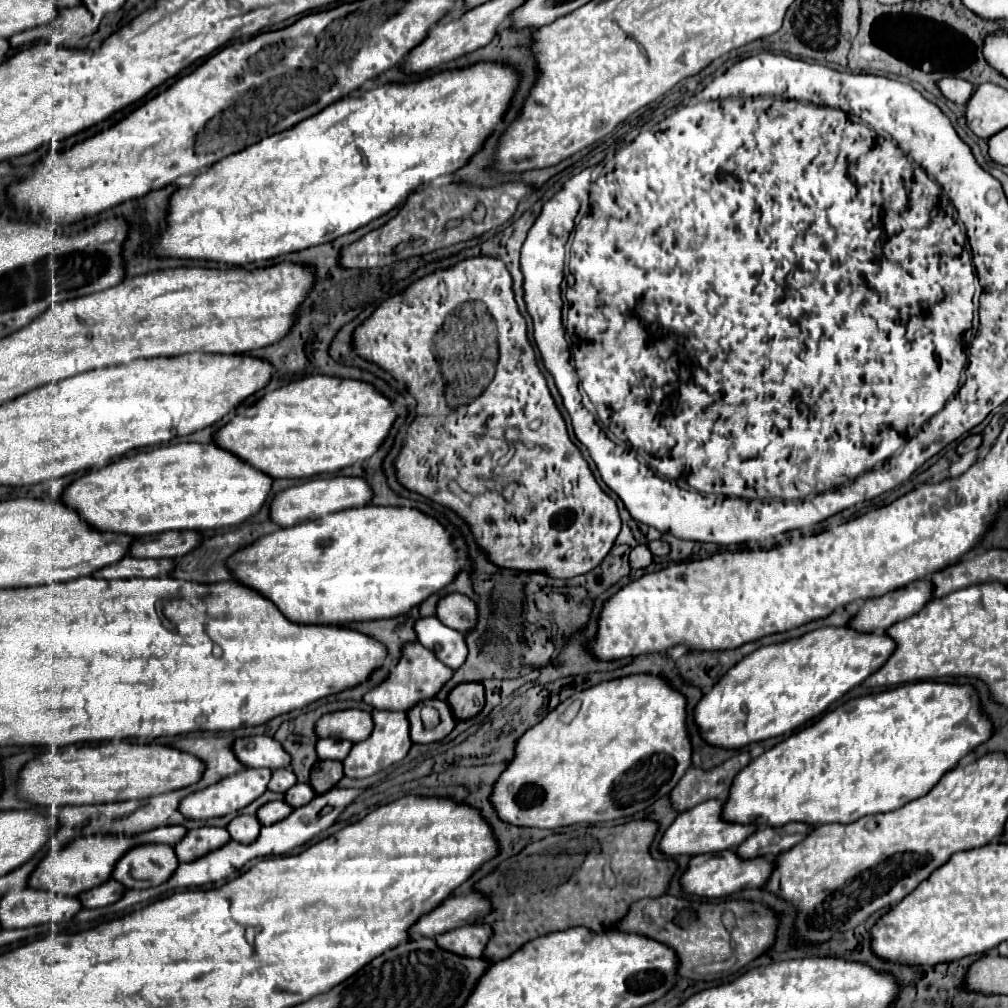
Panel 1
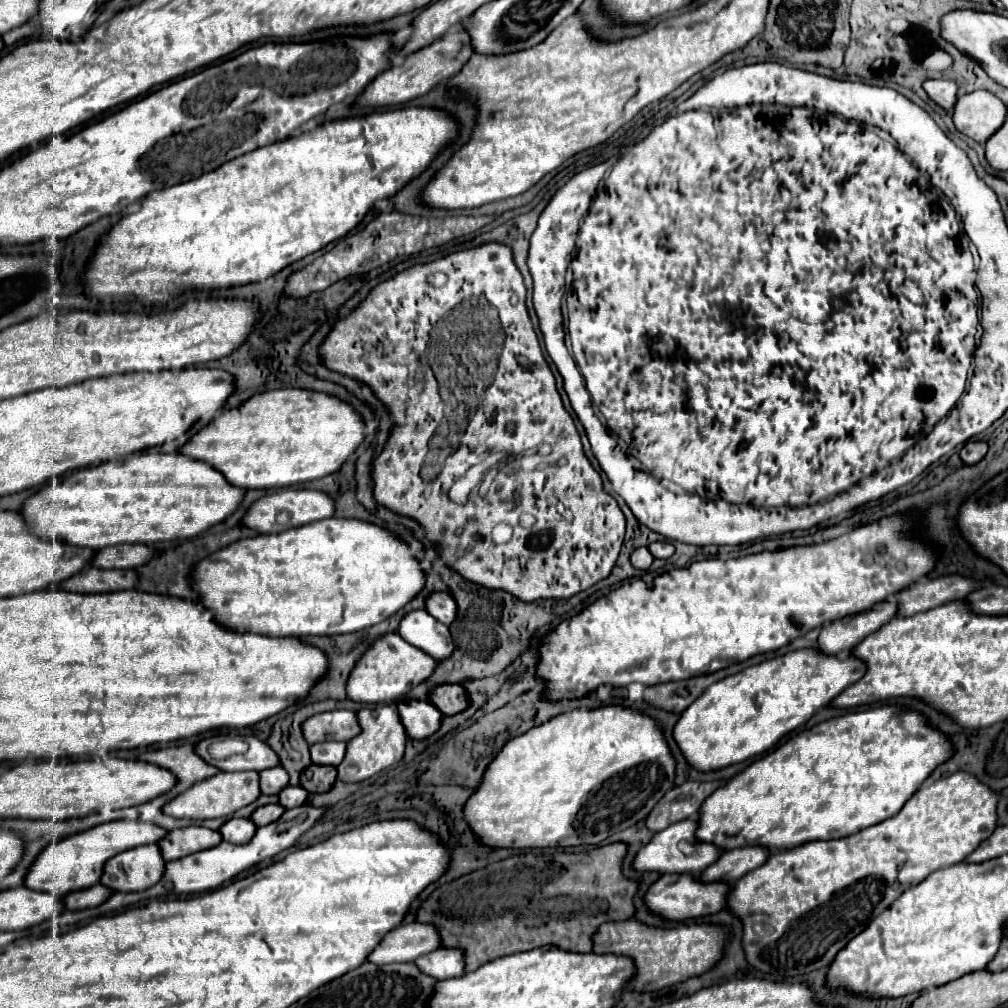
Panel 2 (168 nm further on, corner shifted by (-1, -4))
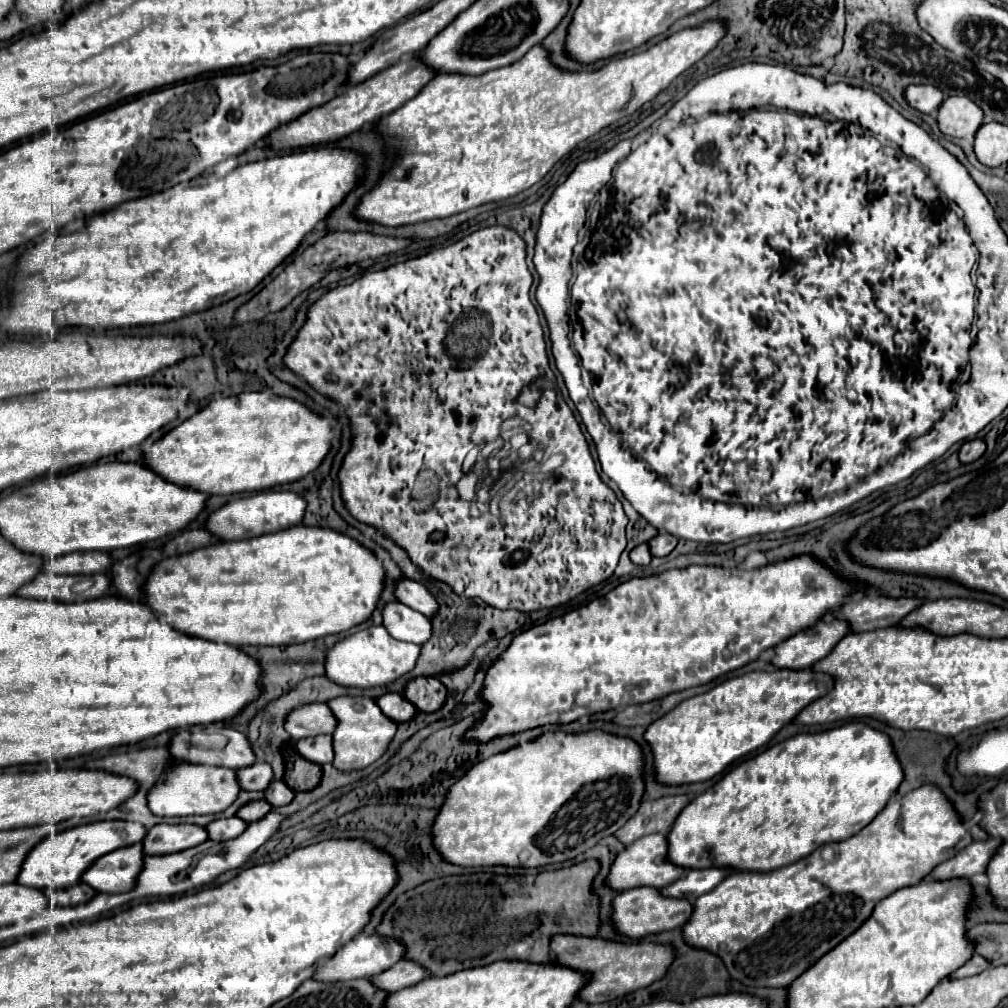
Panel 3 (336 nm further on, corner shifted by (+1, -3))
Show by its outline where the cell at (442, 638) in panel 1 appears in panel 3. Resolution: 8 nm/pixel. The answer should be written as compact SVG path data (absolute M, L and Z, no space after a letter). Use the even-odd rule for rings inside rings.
M393 601L383 607L383 627L393 639L423 645L431 637L429 619L411 607Z

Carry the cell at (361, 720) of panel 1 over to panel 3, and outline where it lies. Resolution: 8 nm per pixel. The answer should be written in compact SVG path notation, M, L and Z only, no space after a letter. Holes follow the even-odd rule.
M309 703L305 707L295 707L285 719L285 731L293 741L301 737L315 737L315 735L331 735L337 727L337 719L333 717L331 709L325 703Z

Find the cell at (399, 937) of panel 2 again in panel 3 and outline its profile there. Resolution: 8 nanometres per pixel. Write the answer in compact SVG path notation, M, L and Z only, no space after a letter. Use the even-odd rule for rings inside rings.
M357 937L351 939L341 951L313 975L313 979L325 979L327 983L333 979L361 979L379 975L381 971L393 967L401 961L405 947L395 939L387 937Z

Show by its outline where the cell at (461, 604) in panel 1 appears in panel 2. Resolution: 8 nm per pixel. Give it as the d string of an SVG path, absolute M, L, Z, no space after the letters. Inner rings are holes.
M435 592L427 598L427 612L435 616L439 622L451 626L455 620L457 604L449 592Z

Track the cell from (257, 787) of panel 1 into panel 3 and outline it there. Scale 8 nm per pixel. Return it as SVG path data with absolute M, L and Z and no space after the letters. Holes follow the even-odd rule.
M173 761L173 767L161 775L161 783L149 791L149 809L161 817L185 817L185 815L209 815L225 811L239 795L235 771L227 767L205 767L193 763Z

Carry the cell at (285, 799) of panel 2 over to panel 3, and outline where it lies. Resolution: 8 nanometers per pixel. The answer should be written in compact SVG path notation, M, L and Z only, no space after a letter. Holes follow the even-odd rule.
M273 781L269 783L269 787L263 791L265 793L265 799L273 805L273 807L283 807L283 805L289 805L295 797L295 791L287 787L287 783L283 781Z

